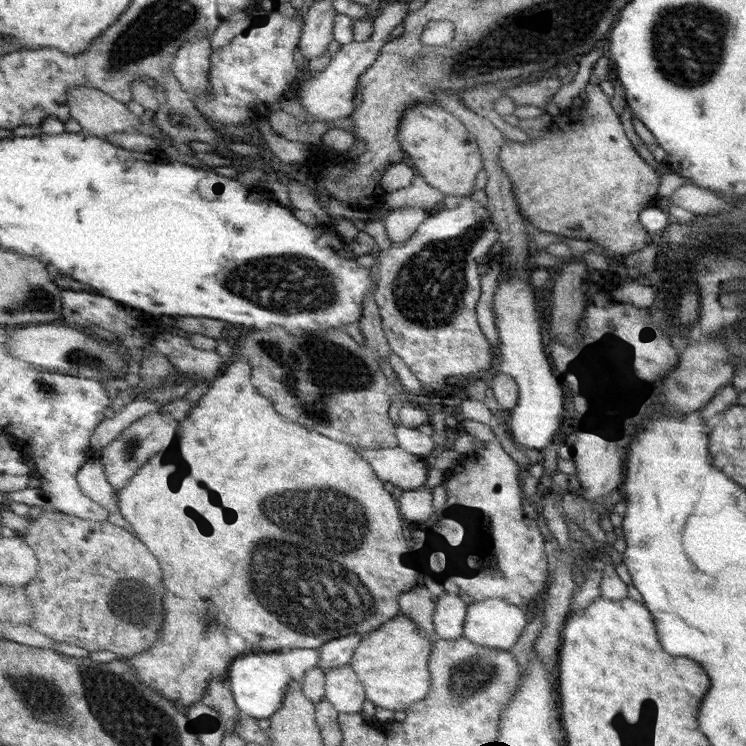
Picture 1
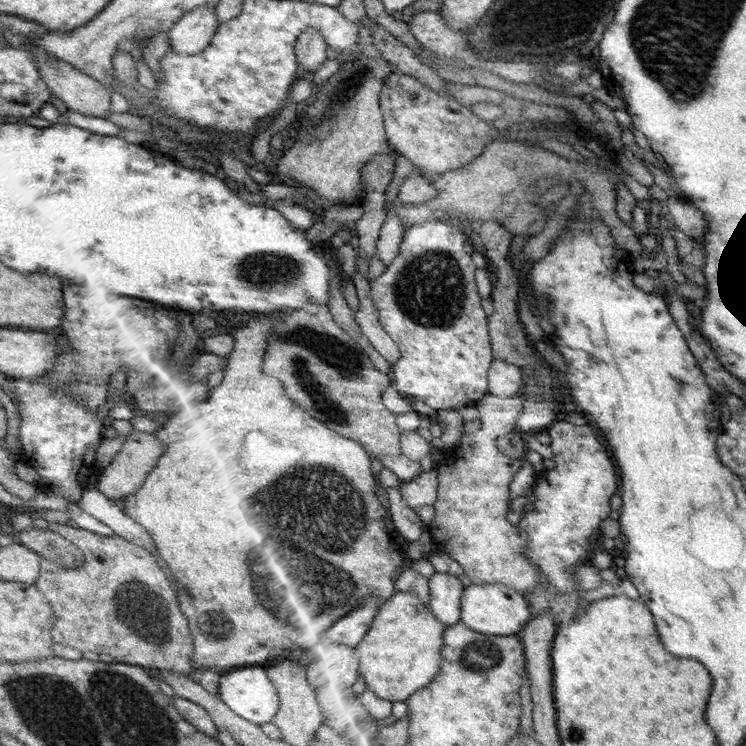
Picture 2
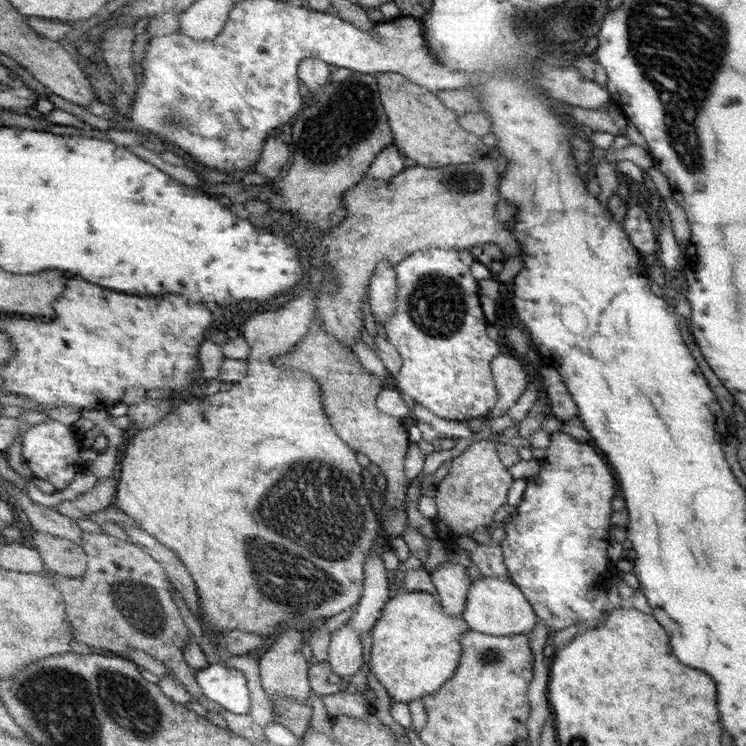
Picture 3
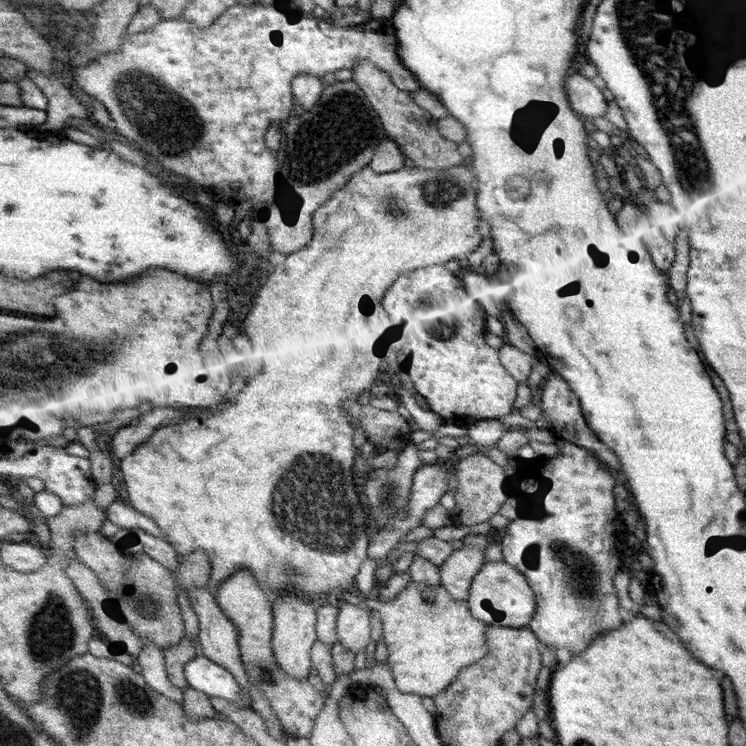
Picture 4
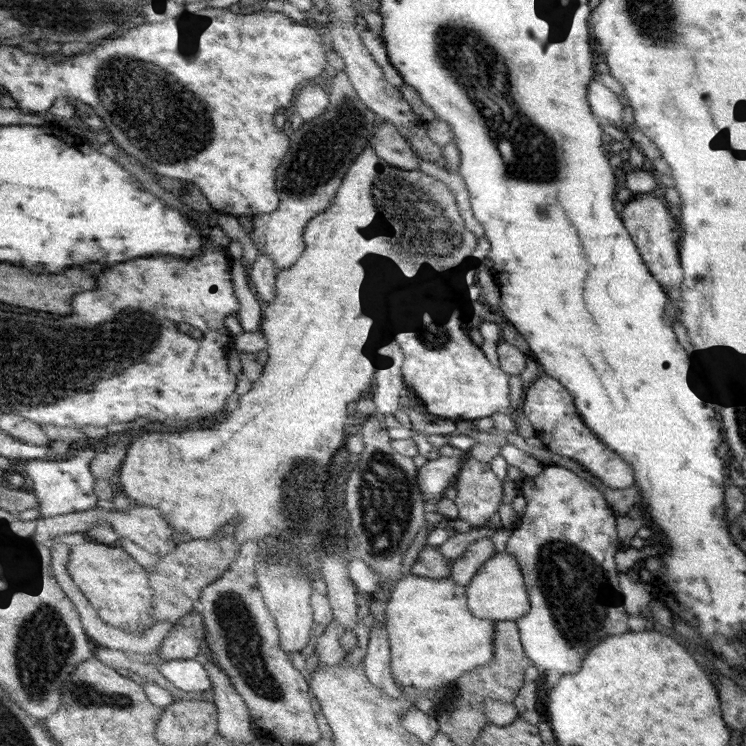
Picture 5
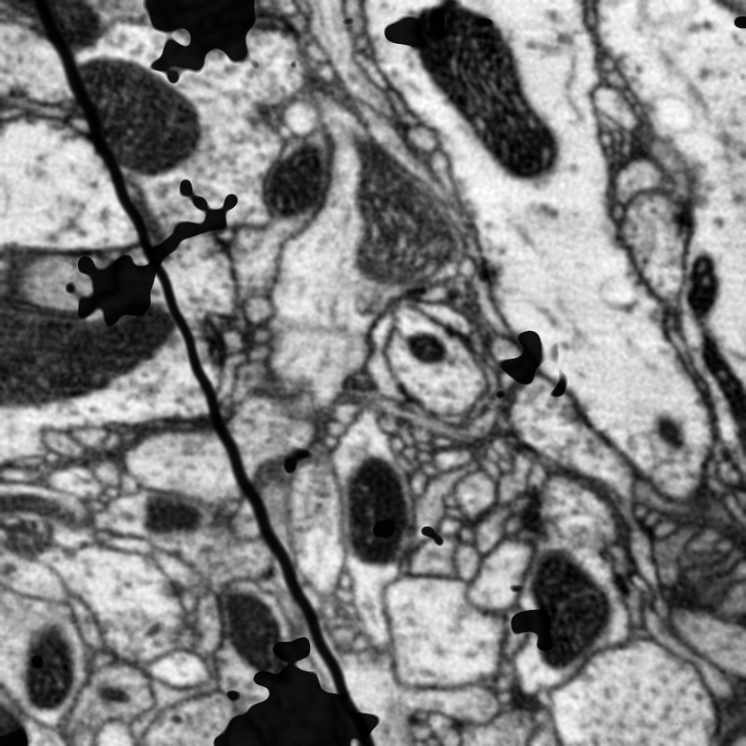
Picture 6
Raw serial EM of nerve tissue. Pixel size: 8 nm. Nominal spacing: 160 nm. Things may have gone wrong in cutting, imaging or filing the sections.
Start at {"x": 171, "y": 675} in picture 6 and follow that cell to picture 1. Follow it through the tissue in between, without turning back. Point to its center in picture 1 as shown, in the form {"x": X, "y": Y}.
{"x": 260, "y": 683}

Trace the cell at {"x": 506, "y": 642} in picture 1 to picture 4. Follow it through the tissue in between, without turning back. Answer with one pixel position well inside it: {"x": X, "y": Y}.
{"x": 500, "y": 596}

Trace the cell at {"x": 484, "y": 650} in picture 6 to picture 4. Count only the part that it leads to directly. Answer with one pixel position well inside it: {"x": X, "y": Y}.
{"x": 431, "y": 638}

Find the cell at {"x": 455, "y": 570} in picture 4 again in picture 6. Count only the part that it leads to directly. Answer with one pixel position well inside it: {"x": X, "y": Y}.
{"x": 489, "y": 531}

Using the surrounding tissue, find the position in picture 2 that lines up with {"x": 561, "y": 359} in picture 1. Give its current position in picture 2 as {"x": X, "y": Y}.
{"x": 557, "y": 353}

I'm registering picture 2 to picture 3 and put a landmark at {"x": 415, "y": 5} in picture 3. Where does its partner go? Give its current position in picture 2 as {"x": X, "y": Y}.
{"x": 411, "y": 0}

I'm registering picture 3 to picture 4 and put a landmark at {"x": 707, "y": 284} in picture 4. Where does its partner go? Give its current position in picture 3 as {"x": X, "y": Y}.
{"x": 702, "y": 286}

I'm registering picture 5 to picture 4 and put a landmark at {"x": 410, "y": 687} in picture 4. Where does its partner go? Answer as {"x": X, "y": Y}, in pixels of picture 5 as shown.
{"x": 405, "y": 689}

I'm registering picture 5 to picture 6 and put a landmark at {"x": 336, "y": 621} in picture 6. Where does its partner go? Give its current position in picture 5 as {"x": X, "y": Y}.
{"x": 349, "y": 615}

